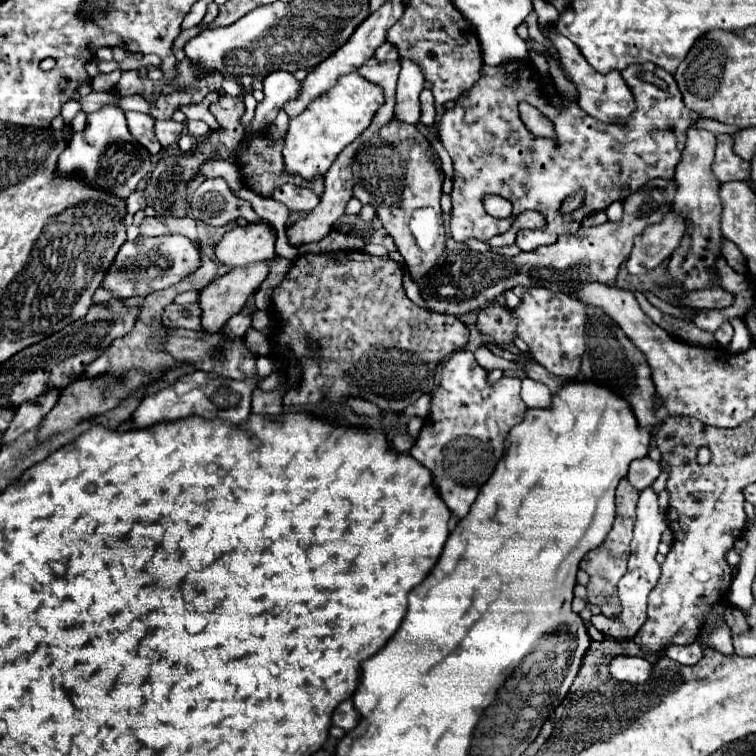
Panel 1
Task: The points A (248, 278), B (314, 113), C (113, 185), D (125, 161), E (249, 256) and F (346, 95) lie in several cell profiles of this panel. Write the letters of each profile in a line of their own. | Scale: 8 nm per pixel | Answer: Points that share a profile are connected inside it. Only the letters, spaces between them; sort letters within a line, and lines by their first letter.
A
B F
C D
E

